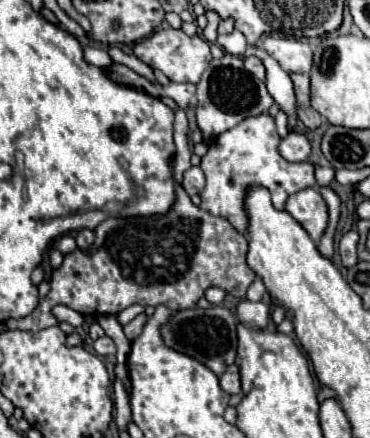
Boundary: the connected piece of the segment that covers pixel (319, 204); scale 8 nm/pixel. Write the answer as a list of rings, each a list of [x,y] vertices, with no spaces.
[[[305,188],[305,190],[289,196],[285,210],[307,230],[307,234],[315,242],[321,240],[323,232],[327,230],[329,214],[327,214],[327,204],[319,190]]]

